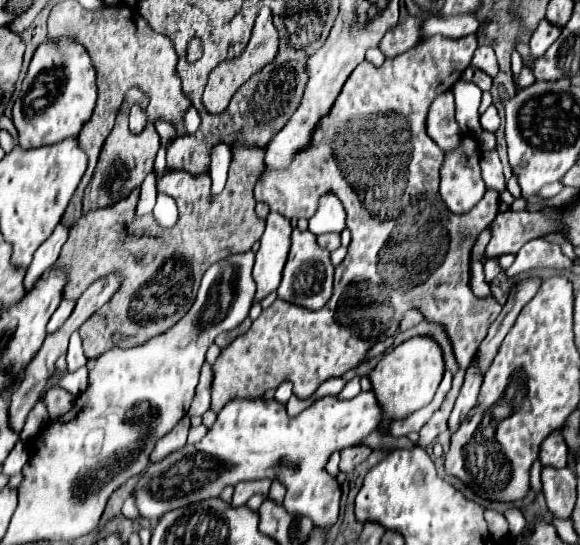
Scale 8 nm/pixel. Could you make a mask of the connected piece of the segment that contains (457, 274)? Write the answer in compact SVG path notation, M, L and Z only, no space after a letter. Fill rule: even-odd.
M434 35L428 41L420 43L420 47L414 47L394 59L386 59L380 67L362 61L344 83L330 113L322 117L318 129L314 129L314 137L310 139L308 149L294 157L290 169L270 169L270 173L264 173L262 179L256 183L254 199L258 203L266 203L270 211L280 213L288 219L310 219L316 213L318 199L324 193L334 193L336 197L340 197L346 209L346 225L354 237L354 243L349 244L348 255L342 265L336 267L334 297L330 299L330 303L324 305L322 311L310 313L308 309L276 299L272 307L262 311L262 315L244 335L236 337L226 349L222 349L220 357L214 363L210 409L218 413L222 405L226 405L226 401L236 397L262 397L264 391L278 387L284 381L290 381L294 385L296 397L308 399L322 381L330 377L342 377L346 371L356 369L374 343L392 337L398 331L398 325L408 309L418 309L426 321L442 325L452 343L458 367L466 369L470 365L478 345L488 333L490 323L502 311L496 299L474 297L468 283L472 239L476 239L480 231L490 227L490 221L494 221L494 217L498 215L500 199L498 193L490 189L488 199L482 199L480 211L454 215L446 209L438 193L440 165L444 161L444 153L426 135L426 113L434 97L450 91L452 85L462 77L462 69L470 65L476 47L476 35L468 35L458 41ZM456 291L460 291L462 297L450 297L456 295Z

